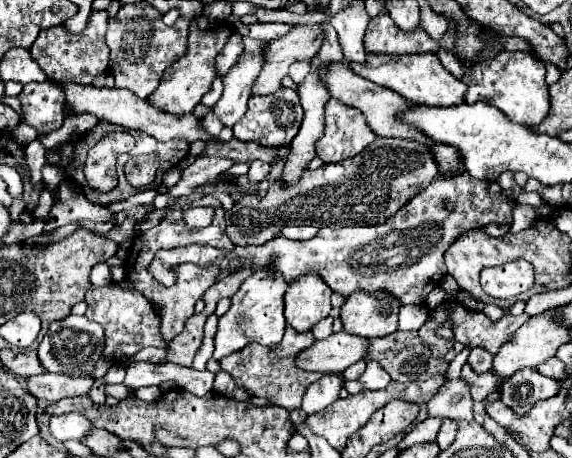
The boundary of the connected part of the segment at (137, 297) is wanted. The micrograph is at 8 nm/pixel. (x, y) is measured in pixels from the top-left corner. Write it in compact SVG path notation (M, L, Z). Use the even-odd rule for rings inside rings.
M117 284L104 287L91 286L85 294L87 302L87 318L101 324L105 330L105 350L103 358L119 362L123 358L131 358L145 346L167 348L167 342L161 338L161 316L155 314L153 304L137 290L123 290ZM101 290L101 292L99 292ZM143 340L143 344L139 344Z

